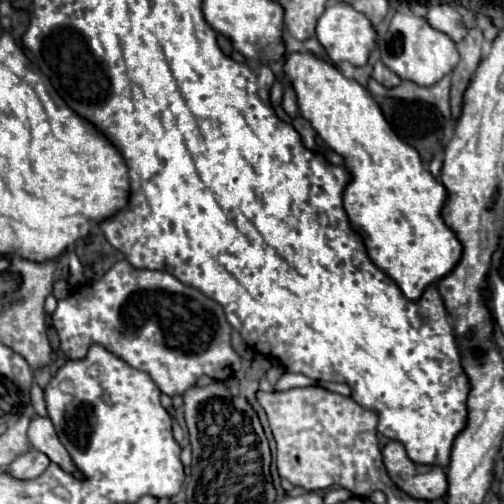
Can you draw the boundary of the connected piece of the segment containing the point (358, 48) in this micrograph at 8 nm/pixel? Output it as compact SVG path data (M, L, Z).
M331 2L317 22L317 40L321 42L321 46L325 48L327 56L333 62L347 60L353 66L365 66L369 52L375 46L377 32L375 32L375 26L371 24L371 20L363 12L357 12L351 4Z

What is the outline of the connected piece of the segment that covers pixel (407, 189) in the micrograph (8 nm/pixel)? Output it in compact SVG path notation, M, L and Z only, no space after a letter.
M291 54L285 58L283 76L293 84L299 102L299 114L311 122L315 132L325 140L325 144L345 158L345 166L351 172L353 180L345 188L343 206L351 220L355 232L365 240L371 260L387 272L401 288L407 300L417 302L425 288L445 278L461 260L463 246L457 234L445 224L441 212L447 200L447 188L423 168L419 152L405 144L387 124L377 102L369 92L355 80L345 78L335 66L323 62L313 54Z

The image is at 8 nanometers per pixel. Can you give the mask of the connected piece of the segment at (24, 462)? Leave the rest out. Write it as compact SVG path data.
M31 448L31 450L27 450L25 454L17 456L7 470L11 472L11 476L17 476L17 478L21 478L21 480L29 480L29 478L41 476L41 474L45 472L45 468L49 466L49 462L51 462L51 460L49 460L43 452Z

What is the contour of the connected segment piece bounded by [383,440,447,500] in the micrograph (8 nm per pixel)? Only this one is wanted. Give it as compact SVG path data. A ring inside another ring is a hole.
M387 442L383 448L383 464L391 480L411 498L437 500L447 494L445 470L439 466L415 464L399 442Z

